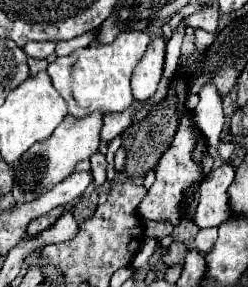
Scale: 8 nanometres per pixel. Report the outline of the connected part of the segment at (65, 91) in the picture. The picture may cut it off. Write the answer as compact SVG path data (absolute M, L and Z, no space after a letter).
M130 32L130 34L120 34L116 42L110 46L86 46L76 50L70 56L56 58L48 66L48 76L52 78L54 88L60 92L60 96L68 104L68 112L74 118L86 118L92 112L124 112L132 106L134 96L132 96L132 86L130 78L140 62L140 58L146 52L146 46L150 44L150 36L146 32Z

